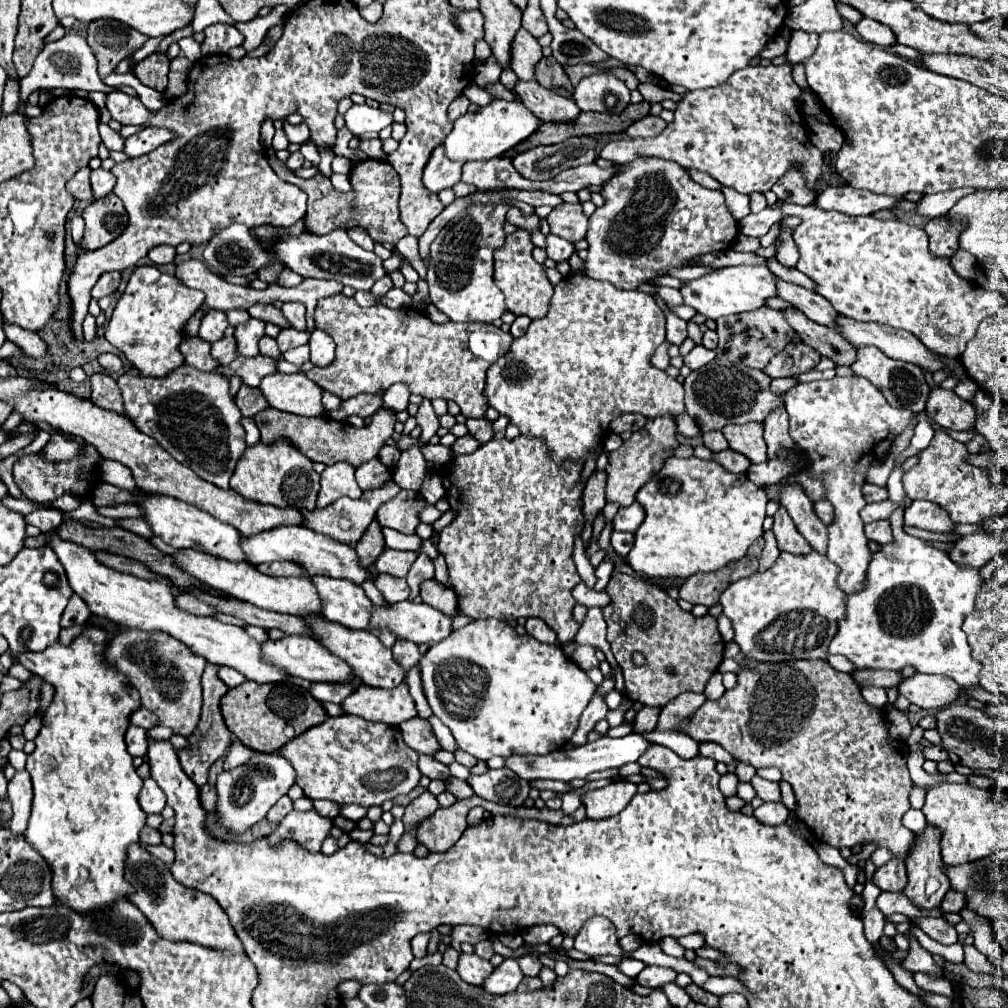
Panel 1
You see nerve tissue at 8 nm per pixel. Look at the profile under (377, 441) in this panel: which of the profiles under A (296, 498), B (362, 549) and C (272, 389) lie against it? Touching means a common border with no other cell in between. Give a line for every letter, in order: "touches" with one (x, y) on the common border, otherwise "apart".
A: touches (293, 445)
B: apart
C: touches (294, 413)

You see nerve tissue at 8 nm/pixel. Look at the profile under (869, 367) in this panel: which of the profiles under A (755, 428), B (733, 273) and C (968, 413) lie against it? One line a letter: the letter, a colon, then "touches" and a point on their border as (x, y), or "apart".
A: apart
B: apart
C: touches (926, 399)

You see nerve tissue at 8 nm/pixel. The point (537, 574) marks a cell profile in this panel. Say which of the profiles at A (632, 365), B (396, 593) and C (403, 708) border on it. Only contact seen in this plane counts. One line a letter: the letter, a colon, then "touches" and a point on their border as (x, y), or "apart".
A: touches (546, 452)
B: apart
C: apart

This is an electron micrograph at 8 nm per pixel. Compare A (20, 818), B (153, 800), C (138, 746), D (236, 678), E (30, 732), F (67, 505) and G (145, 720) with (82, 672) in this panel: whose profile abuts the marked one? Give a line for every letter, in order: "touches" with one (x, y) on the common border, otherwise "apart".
A: touches (32, 799)
B: touches (138, 801)
C: touches (126, 743)
D: apart
E: touches (41, 727)
F: apart
G: touches (130, 714)

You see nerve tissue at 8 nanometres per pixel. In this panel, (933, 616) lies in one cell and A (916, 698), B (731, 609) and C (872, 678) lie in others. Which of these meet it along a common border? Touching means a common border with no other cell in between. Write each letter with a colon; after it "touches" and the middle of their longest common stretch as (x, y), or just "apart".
A: touches (940, 674)
B: touches (836, 625)
C: touches (878, 669)

